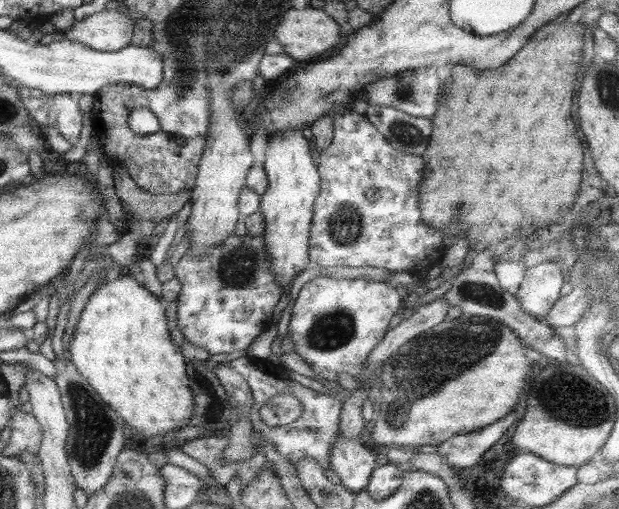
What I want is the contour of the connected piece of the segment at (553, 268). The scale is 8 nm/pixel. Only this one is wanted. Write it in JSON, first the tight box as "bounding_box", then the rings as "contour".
{"bounding_box":[516,260,567,321],"contour":[[[556,260],[527,267],[516,298],[527,314],[544,321],[548,310],[560,299],[560,288],[567,280]]]}

